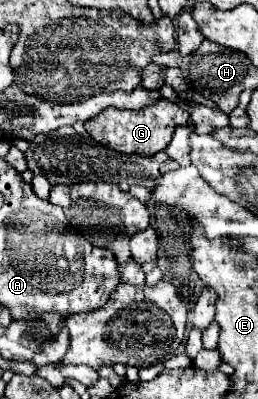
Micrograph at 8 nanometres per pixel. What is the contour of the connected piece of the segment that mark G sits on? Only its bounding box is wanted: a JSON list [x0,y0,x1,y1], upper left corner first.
[85,100,189,156]

